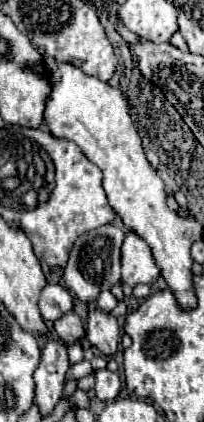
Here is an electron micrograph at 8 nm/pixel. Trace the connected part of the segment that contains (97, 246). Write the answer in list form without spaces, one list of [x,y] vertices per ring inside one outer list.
[[[113,223],[97,227],[77,237],[71,247],[67,267],[63,269],[65,287],[85,305],[95,305],[101,291],[111,289],[121,281],[121,245],[125,239],[125,231],[121,227],[113,227]]]

